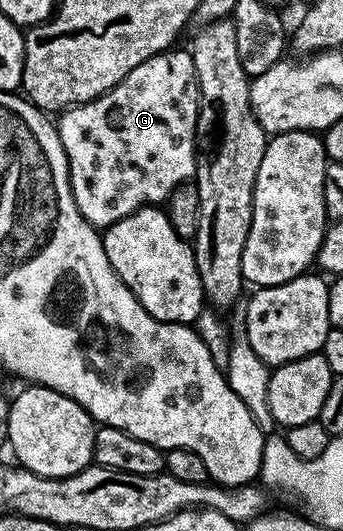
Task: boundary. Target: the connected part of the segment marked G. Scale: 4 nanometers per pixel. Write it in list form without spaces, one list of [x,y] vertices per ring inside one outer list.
[[[165,50],[157,54],[157,56],[151,56],[146,62],[134,66],[134,70],[130,70],[130,74],[126,74],[126,78],[122,78],[122,82],[118,82],[109,92],[104,92],[97,100],[91,100],[85,104],[77,104],[75,108],[69,108],[59,113],[58,119],[55,121],[55,126],[62,142],[62,150],[66,150],[74,202],[78,206],[82,218],[86,222],[93,224],[97,230],[109,228],[111,224],[126,218],[126,214],[134,214],[134,210],[139,208],[163,205],[167,201],[168,195],[179,184],[189,183],[196,175],[196,165],[198,163],[198,155],[196,156],[196,119],[200,116],[200,108],[202,109],[200,82],[196,79],[194,58],[191,51],[176,51]]]

